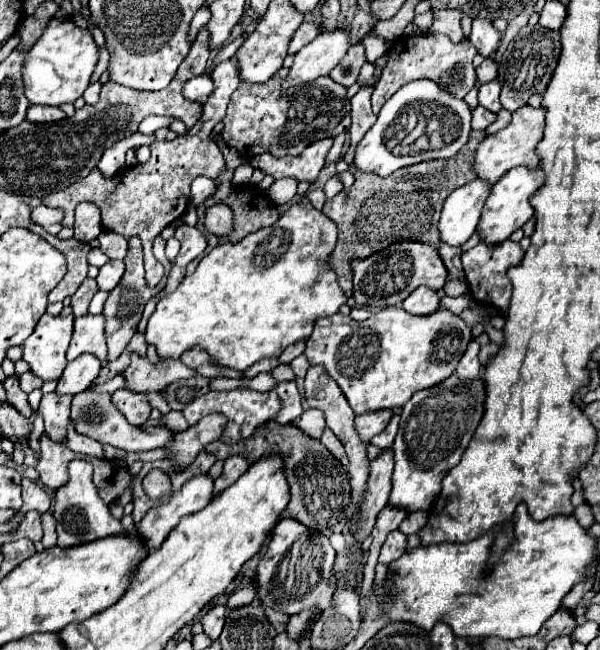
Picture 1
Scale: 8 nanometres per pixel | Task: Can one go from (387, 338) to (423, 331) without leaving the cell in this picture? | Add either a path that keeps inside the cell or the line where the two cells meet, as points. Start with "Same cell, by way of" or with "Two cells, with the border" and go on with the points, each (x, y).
Same cell, by way of (403, 339)

